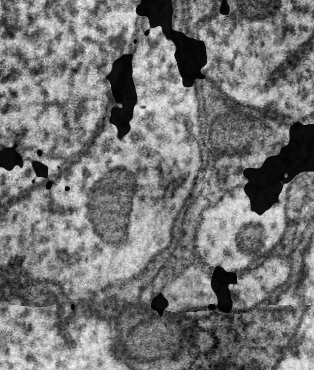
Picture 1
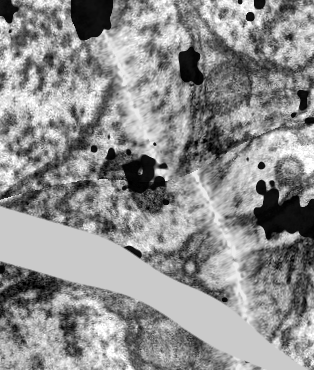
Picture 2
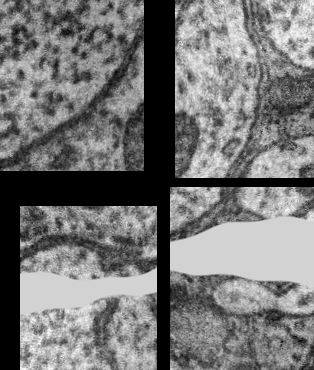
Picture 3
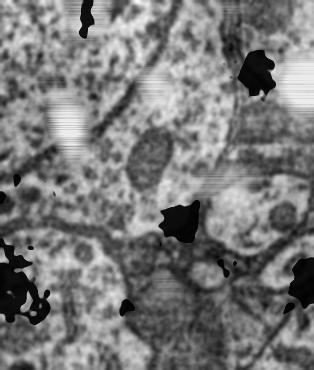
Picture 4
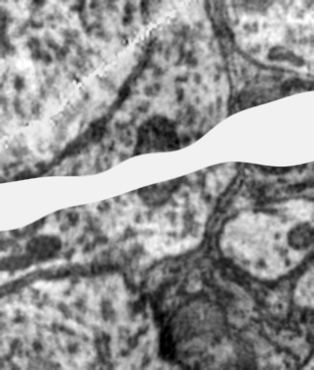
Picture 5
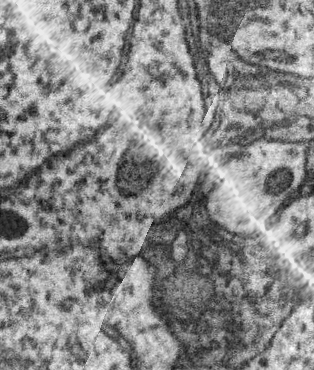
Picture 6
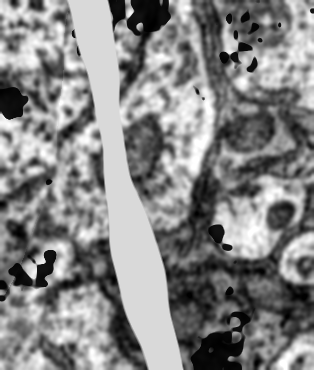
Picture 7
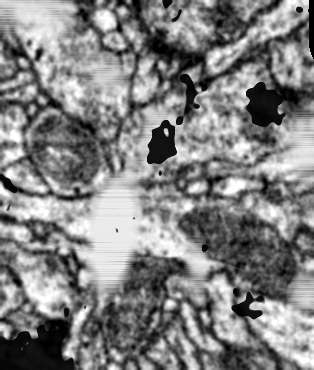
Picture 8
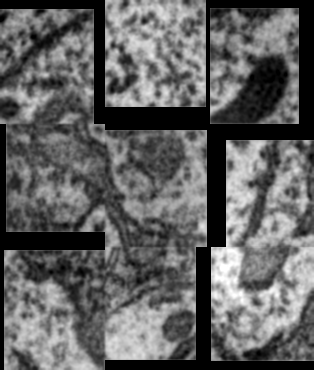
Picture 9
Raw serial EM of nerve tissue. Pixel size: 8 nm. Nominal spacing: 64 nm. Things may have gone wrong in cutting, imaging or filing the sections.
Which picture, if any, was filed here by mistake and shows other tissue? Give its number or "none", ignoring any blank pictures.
8

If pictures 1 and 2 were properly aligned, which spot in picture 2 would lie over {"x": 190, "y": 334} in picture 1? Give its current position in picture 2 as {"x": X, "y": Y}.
{"x": 186, "y": 345}

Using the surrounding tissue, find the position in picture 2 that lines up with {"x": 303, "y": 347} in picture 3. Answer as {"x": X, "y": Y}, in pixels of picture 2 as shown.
{"x": 292, "y": 284}

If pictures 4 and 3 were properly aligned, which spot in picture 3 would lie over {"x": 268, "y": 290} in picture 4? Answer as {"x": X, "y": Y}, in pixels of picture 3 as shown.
{"x": 302, "y": 314}

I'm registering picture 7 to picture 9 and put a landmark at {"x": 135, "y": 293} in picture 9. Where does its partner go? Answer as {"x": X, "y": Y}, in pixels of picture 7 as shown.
{"x": 242, "y": 179}

